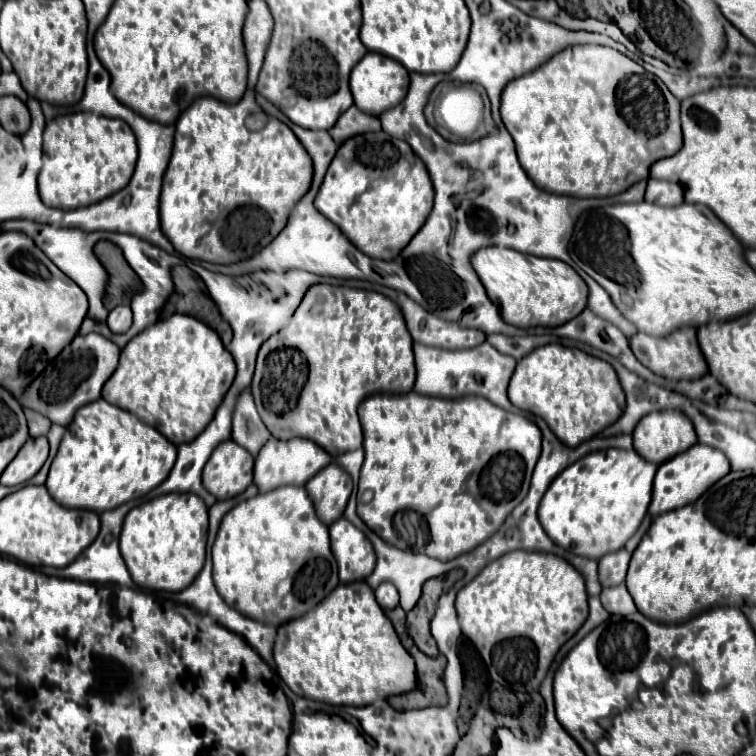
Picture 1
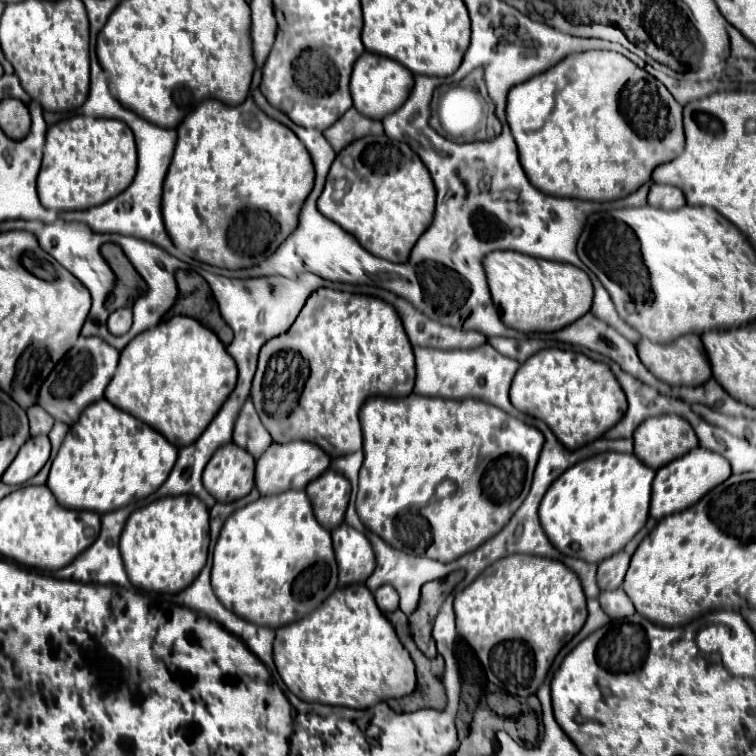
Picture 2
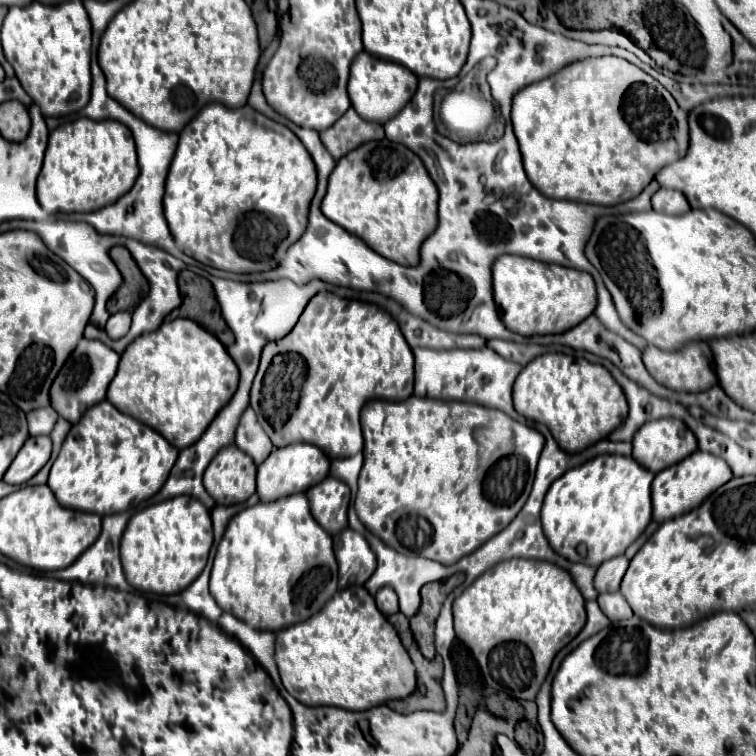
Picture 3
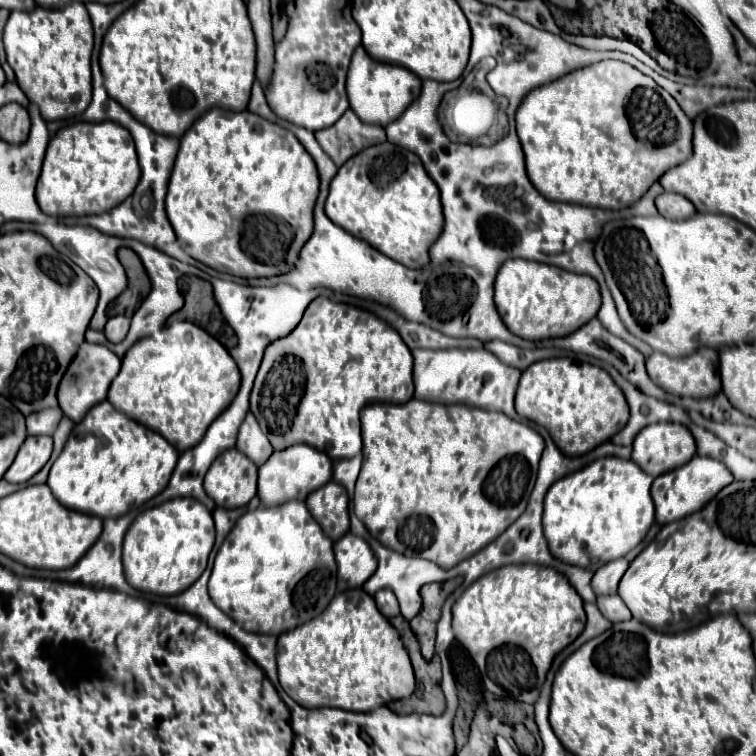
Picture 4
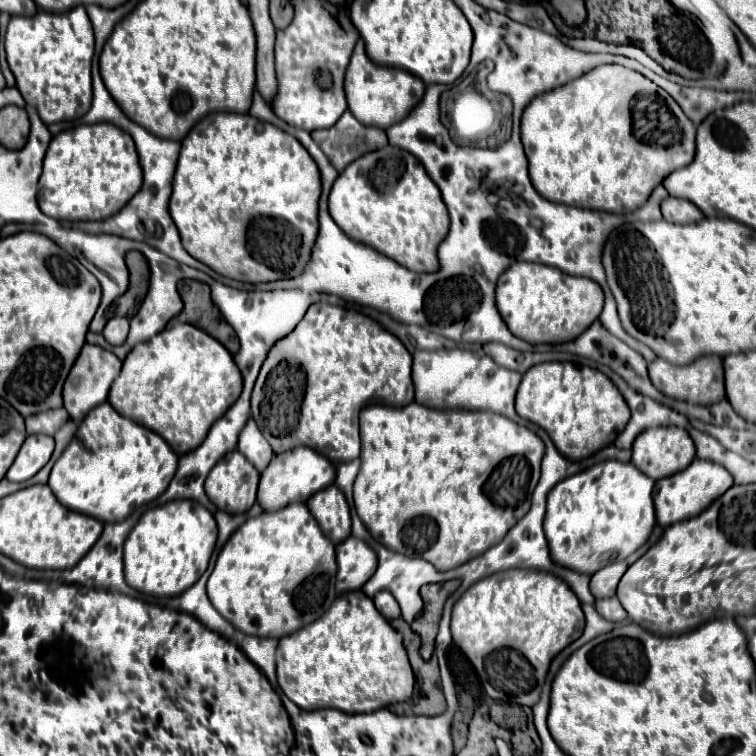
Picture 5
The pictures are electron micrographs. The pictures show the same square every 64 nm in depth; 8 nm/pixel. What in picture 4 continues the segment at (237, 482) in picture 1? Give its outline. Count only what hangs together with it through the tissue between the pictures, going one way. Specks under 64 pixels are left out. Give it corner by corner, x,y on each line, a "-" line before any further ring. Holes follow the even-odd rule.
240,450
222,452
206,472
204,490
218,508
246,506
256,494
256,464

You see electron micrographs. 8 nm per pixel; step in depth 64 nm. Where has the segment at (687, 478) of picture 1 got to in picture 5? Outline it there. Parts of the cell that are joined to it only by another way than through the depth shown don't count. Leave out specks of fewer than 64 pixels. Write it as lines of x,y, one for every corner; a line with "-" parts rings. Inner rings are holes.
694,458
688,468
680,470
672,476
666,476
654,484
654,508
656,508
658,524
670,526
684,518
692,518
692,516
700,514
700,510
706,510
732,484
734,484
734,480
724,466
710,462
710,460

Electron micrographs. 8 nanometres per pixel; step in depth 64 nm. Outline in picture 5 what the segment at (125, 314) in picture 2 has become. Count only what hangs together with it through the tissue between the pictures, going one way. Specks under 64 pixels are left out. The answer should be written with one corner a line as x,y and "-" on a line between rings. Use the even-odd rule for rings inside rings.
120,316
110,318
102,334
110,344
114,344
114,346
122,344
126,340
126,336
128,336
128,318
120,318

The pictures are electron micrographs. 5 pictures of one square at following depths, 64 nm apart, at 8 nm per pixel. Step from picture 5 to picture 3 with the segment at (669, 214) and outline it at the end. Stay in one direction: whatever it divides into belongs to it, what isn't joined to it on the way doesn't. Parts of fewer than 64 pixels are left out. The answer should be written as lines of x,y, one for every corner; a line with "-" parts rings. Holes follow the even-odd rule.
660,188
652,196
652,208
666,212
666,214
680,214
680,212
688,212
690,204
682,192
670,190
670,188

